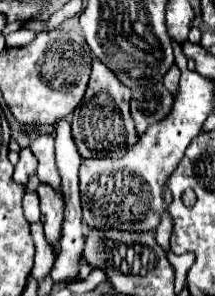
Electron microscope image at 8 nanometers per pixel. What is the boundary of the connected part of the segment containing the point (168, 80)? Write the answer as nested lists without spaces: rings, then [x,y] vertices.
[[[172,65],[172,69],[164,75],[164,87],[172,93],[172,95],[178,95],[178,79],[180,79],[180,71],[176,65]]]

